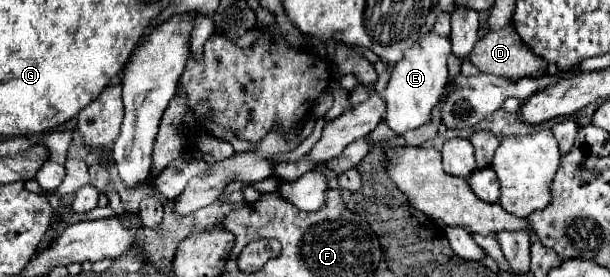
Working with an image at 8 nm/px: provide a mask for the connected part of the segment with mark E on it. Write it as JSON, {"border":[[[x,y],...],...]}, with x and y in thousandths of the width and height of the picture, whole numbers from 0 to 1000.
{"border":[[[698,119],[695,141],[679,155],[679,170],[662,191],[662,213],[649,227],[636,314],[626,329],[626,350],[636,379],[630,437],[649,487],[662,487],[669,466],[682,466],[708,437],[708,394],[721,372],[734,292],[731,213],[741,191],[738,177],[741,162],[734,134]]]}

